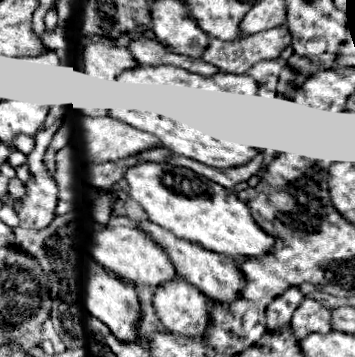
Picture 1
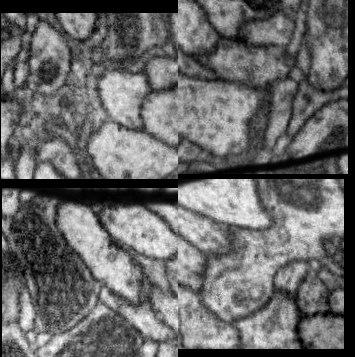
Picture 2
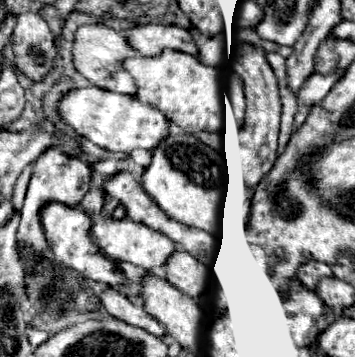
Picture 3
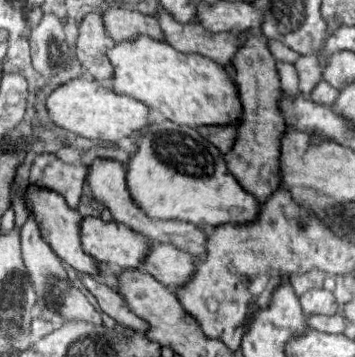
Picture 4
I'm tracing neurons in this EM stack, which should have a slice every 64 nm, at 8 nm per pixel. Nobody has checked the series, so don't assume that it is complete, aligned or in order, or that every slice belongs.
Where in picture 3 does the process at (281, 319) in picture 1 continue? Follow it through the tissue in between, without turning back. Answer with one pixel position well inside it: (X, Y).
(308, 275)

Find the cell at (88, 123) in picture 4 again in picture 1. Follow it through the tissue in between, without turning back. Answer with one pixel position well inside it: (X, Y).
(98, 140)

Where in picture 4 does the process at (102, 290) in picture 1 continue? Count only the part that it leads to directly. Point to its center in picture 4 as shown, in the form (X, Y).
(61, 228)

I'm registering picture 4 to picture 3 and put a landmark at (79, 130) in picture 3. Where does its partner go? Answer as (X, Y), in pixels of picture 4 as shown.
(74, 125)

